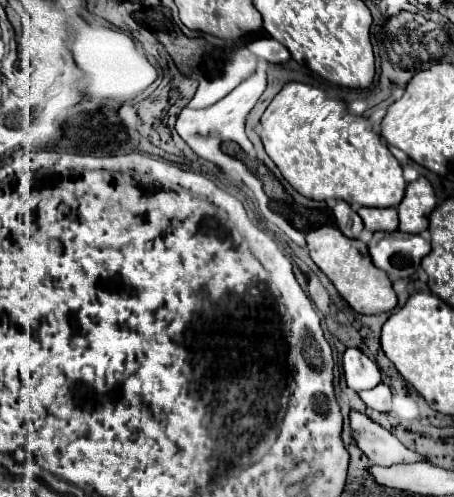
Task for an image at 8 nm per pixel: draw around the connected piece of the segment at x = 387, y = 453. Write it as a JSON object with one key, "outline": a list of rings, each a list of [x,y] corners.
{"outline":[[[351,411],[351,429],[353,439],[357,441],[359,449],[381,467],[391,467],[395,463],[413,463],[413,461],[427,461],[419,453],[407,449],[403,443],[397,441],[387,429],[371,421],[367,415],[359,411]]]}

